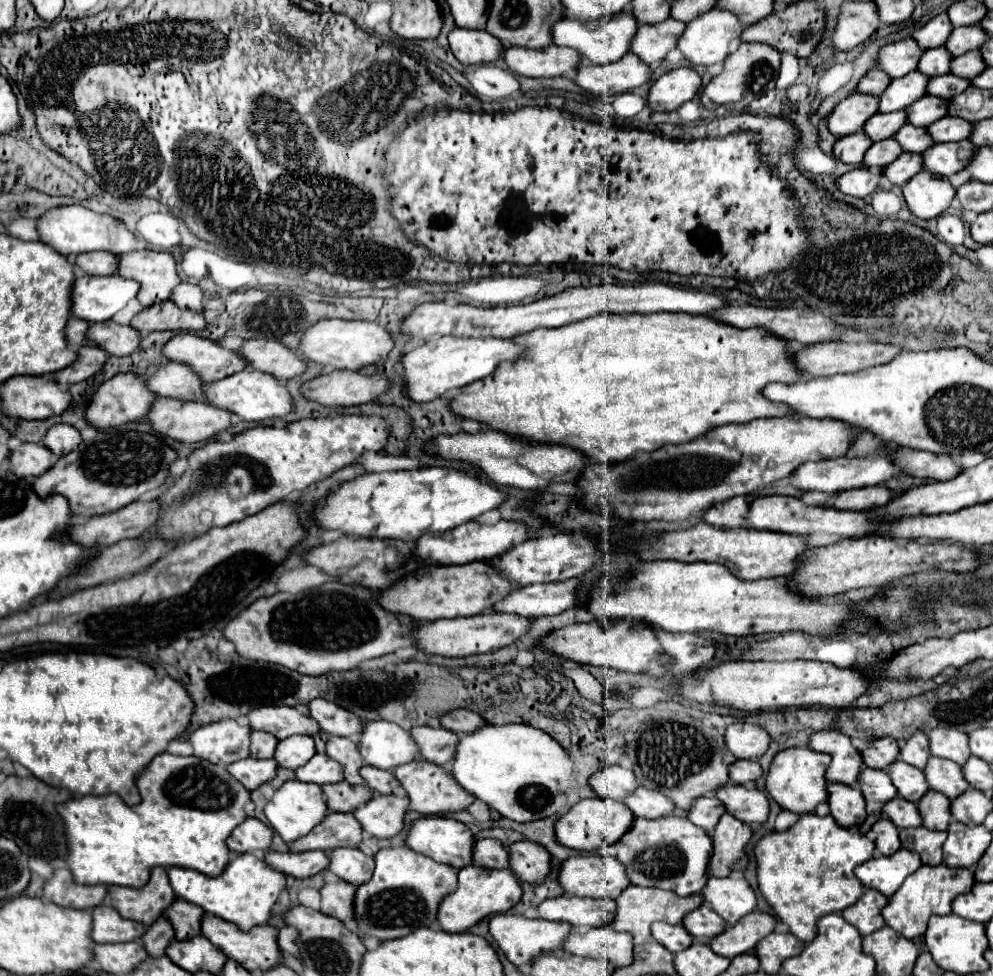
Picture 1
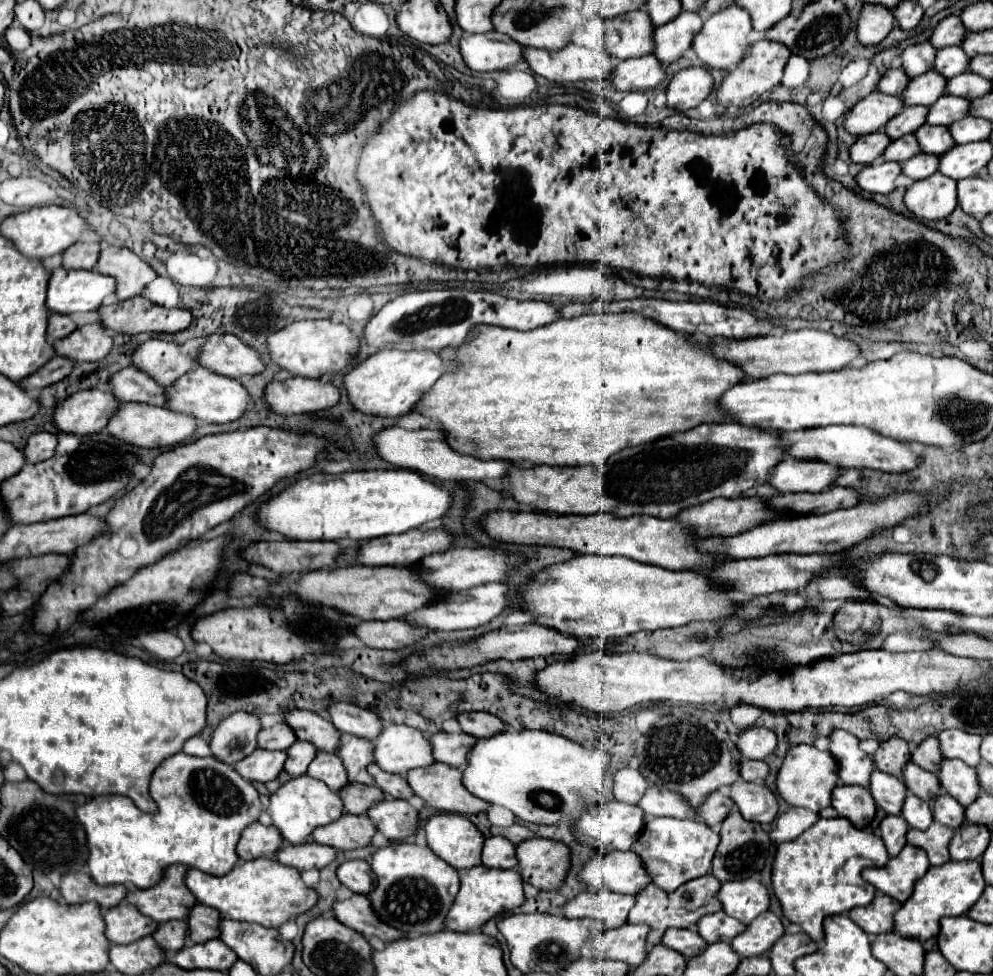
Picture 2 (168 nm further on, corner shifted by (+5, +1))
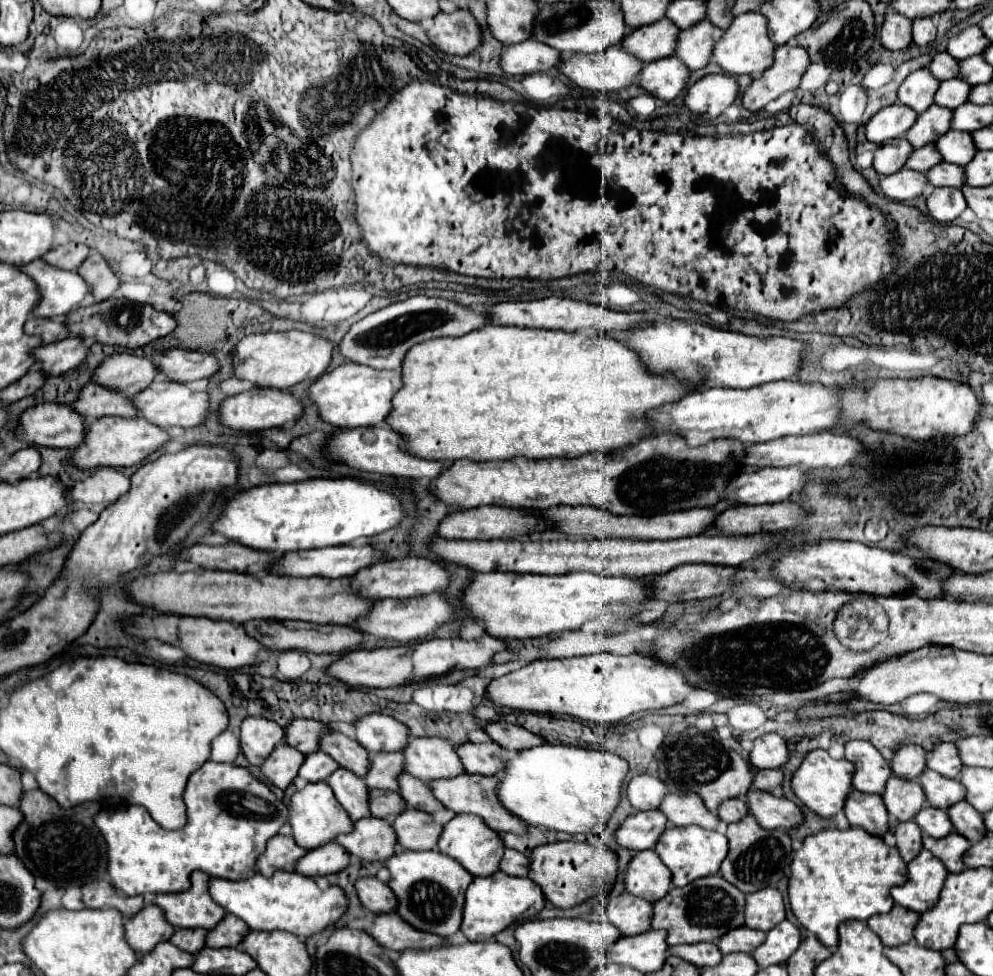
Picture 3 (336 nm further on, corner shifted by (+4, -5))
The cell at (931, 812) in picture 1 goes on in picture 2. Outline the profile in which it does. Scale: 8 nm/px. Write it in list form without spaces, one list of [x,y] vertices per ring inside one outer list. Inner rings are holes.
[[[941,792],[933,804],[931,804],[931,812],[933,812],[933,820],[939,824],[945,824],[953,830],[957,830],[963,824],[963,806],[953,800],[947,792]]]

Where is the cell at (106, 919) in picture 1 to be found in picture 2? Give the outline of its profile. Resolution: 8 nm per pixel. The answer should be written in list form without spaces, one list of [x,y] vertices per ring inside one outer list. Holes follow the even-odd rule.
[[[121,902],[119,906],[107,910],[103,914],[103,920],[105,936],[111,944],[131,944],[135,940],[141,940],[143,936],[153,934],[159,926],[155,920],[143,916],[127,902]]]

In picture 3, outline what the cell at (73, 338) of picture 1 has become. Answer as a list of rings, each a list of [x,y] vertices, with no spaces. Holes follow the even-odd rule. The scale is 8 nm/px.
[[[36,316],[28,318],[24,332],[40,336],[42,344],[52,344],[52,342],[58,342],[58,340],[64,340],[70,336],[68,328],[62,322],[48,320],[48,318],[36,318]]]

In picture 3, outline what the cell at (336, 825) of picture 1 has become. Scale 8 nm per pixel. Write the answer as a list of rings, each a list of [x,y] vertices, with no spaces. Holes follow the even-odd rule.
[[[368,816],[356,822],[354,832],[340,834],[336,842],[360,860],[386,862],[396,852],[396,830],[390,820]]]

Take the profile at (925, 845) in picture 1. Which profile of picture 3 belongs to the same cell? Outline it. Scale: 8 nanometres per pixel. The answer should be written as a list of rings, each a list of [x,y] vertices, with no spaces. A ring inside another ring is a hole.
[[[952,832],[946,838],[928,838],[928,836],[924,836],[924,848],[930,850],[936,858],[940,858],[944,862],[944,866],[950,872],[956,872],[956,874],[966,868],[964,862],[962,862],[962,856],[966,854],[966,850],[970,846],[972,844],[966,838],[962,838],[962,834],[958,834],[958,832]]]

